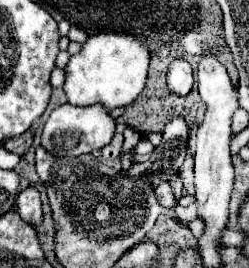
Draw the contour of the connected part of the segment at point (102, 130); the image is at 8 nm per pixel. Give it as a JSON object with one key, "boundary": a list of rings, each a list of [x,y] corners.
{"boundary":[[[62,104],[56,110],[52,110],[52,114],[48,116],[42,130],[40,144],[54,156],[70,158],[70,156],[82,156],[82,154],[90,154],[94,150],[104,148],[112,140],[112,136],[114,136],[114,120],[100,104],[84,106],[84,108]]]}

